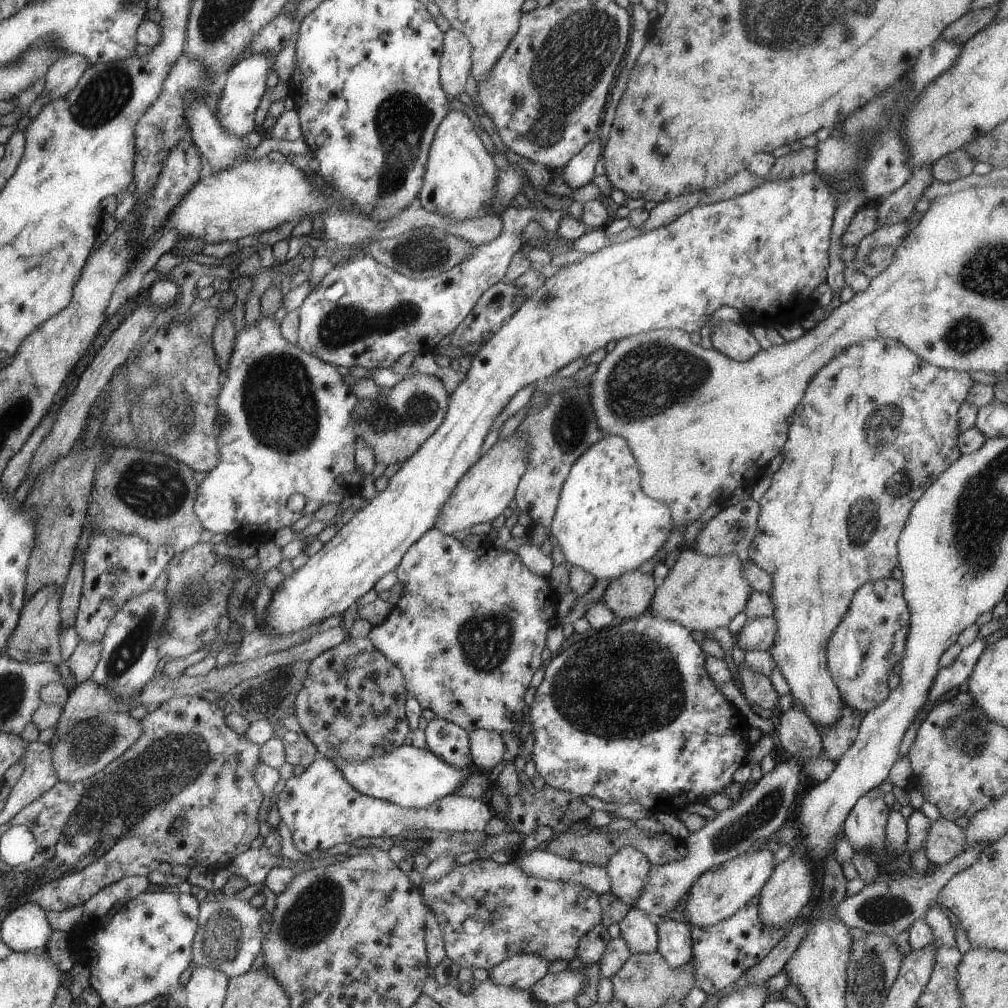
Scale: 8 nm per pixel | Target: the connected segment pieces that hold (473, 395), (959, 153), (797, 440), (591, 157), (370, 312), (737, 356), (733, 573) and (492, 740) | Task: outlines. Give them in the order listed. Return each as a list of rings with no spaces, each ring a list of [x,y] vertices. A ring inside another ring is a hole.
[[[816,170],[785,181],[766,180],[739,197],[698,205],[666,226],[640,233],[626,242],[609,244],[548,277],[545,284],[536,292],[530,292],[521,308],[473,354],[465,380],[450,394],[445,420],[437,432],[401,464],[380,494],[309,557],[305,566],[296,569],[271,592],[264,621],[259,624],[256,616],[257,628],[270,637],[291,635],[310,625],[318,625],[330,616],[342,615],[360,596],[370,592],[382,575],[396,570],[412,546],[435,528],[440,510],[452,497],[458,481],[480,460],[482,444],[494,420],[522,388],[537,380],[549,380],[566,364],[587,358],[600,348],[608,348],[610,342],[658,329],[680,329],[688,334],[698,332],[722,305],[754,314],[754,324],[768,326],[774,318],[782,318],[782,314],[792,320],[803,320],[819,306],[814,295],[816,288],[827,282],[836,207],[829,185]]]
[[[962,148],[943,156],[932,164],[930,169],[937,181],[953,183],[959,178],[970,176],[974,172],[974,165],[974,159]]]
[[[885,338],[870,339],[854,343],[826,363],[826,366],[811,378],[800,404],[794,410],[792,424],[787,434],[788,440],[782,452],[784,464],[773,474],[770,488],[758,501],[757,531],[749,548],[749,558],[772,577],[769,595],[775,606],[773,617],[777,624],[777,633],[769,651],[775,666],[787,680],[793,700],[803,704],[803,709],[818,730],[834,726],[845,706],[839,688],[828,670],[827,642],[839,622],[842,622],[855,592],[874,578],[890,578],[894,568],[899,566],[897,542],[914,503],[918,502],[935,479],[962,456],[960,449],[957,448],[959,410],[963,407],[967,392],[974,383],[966,371],[943,369],[923,361],[900,341]]]
[[[599,131],[599,138],[590,141],[589,144],[563,168],[559,179],[562,182],[566,182],[570,188],[582,188],[582,186],[586,186],[586,184],[594,178],[594,167],[596,166],[601,150],[601,134],[602,132]]]
[[[544,205],[537,207],[506,207],[501,214],[503,229],[500,236],[485,245],[475,246],[470,258],[449,268],[435,277],[422,280],[406,278],[403,274],[380,264],[375,258],[360,254],[354,256],[342,266],[336,265],[311,291],[298,312],[297,345],[303,351],[317,356],[332,366],[364,366],[364,368],[390,369],[392,364],[406,352],[415,355],[435,353],[440,340],[448,336],[472,312],[482,294],[493,284],[499,283],[506,274],[506,268],[512,260],[512,255],[522,248],[522,236],[526,226],[537,222],[545,231],[556,233],[559,220],[565,209],[547,209]]]
[[[720,321],[711,328],[711,342],[714,349],[737,361],[754,358],[762,348],[750,327],[733,321]]]
[[[687,549],[676,554],[669,566],[666,579],[655,590],[651,600],[649,612],[652,616],[677,622],[690,632],[696,630],[709,634],[727,626],[734,616],[745,609],[752,590],[743,577],[746,564],[736,555],[709,557]]]
[[[476,729],[469,733],[471,762],[486,774],[504,758],[506,748],[500,733]]]

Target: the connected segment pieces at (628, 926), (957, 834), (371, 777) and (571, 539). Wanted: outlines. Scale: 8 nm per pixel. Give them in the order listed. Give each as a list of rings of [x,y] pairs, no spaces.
[[[632,906],[624,920],[619,922],[621,936],[632,954],[656,953],[659,936],[655,922],[639,908]]]
[[[944,818],[932,823],[924,849],[931,868],[947,865],[967,848],[964,834],[957,823]]]
[[[412,745],[401,746],[381,757],[369,758],[368,761],[346,762],[344,759],[330,761],[338,766],[344,777],[363,795],[414,810],[429,807],[434,801],[454,794],[468,778],[467,770],[448,764],[433,751]]]
[[[608,435],[604,436],[600,442],[593,444],[580,458],[578,458],[576,462],[574,462],[570,469],[569,476],[566,477],[565,484],[561,488],[561,496],[557,504],[557,514],[553,518],[552,529],[550,532],[552,532],[552,536],[556,538],[556,542],[558,542],[560,548],[562,548],[563,555],[565,556],[565,560],[568,565],[581,568],[582,570],[589,572],[598,580],[600,580],[600,578],[604,578],[604,580],[611,581],[616,580],[624,573],[638,569],[643,562],[652,558],[665,546],[665,542],[667,541],[673,526],[673,516],[667,503],[650,498],[643,491],[643,488],[641,487],[639,466],[626,440],[618,435]]]

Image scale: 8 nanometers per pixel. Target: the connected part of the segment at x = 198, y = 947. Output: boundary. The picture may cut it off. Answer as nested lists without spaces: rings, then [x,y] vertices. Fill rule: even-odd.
[[[228,896],[224,901],[200,903],[200,928],[194,941],[194,964],[197,967],[214,967],[221,970],[229,978],[243,975],[250,971],[256,956],[262,950],[265,938],[260,929],[262,914],[248,901],[243,901],[236,896]]]

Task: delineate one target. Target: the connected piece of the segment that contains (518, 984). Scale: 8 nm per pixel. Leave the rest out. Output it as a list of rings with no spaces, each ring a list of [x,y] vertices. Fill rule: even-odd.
[[[534,953],[510,955],[489,971],[489,978],[497,985],[530,990],[548,972],[550,962]]]

